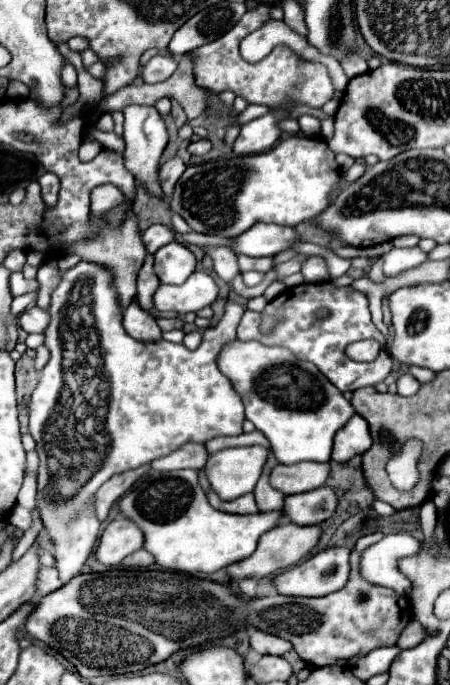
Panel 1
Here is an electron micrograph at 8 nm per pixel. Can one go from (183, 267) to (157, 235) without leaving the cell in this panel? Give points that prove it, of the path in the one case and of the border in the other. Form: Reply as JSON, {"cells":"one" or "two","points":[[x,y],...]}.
{"cells":"two","points":[[154,255],[155,252],[159,250],[159,248],[166,246],[167,244],[169,244],[169,242],[176,241]]}

